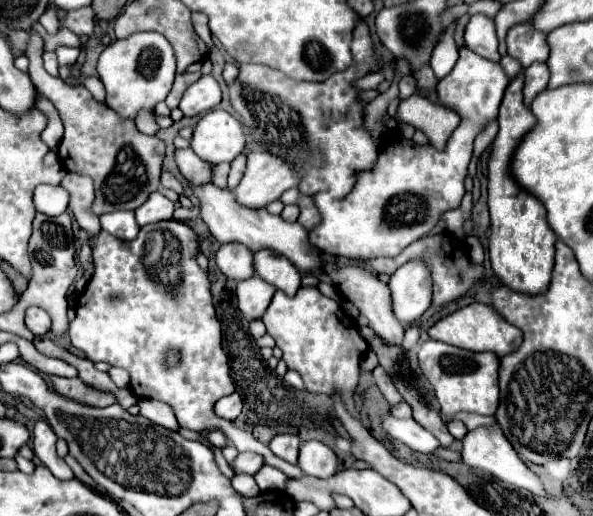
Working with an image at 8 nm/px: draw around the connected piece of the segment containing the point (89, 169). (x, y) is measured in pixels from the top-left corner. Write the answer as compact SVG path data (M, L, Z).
M31 29L29 43L25 49L25 57L29 59L31 81L37 93L55 105L65 127L65 135L57 151L61 165L69 173L87 175L93 179L95 201L91 203L91 211L95 215L121 209L137 209L159 187L165 143L159 137L143 135L135 127L135 121L121 121L117 113L113 113L107 105L99 103L83 85L67 85L59 77L51 77L43 69L41 55L43 39L35 29Z

